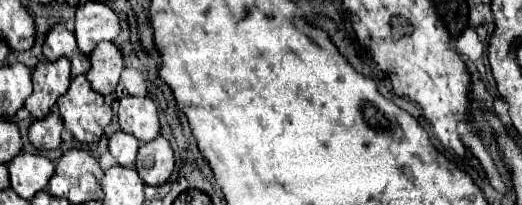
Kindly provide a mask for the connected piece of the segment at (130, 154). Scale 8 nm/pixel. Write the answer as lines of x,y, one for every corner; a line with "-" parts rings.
118,130
108,138
108,148
120,166
134,166
140,142
132,134

